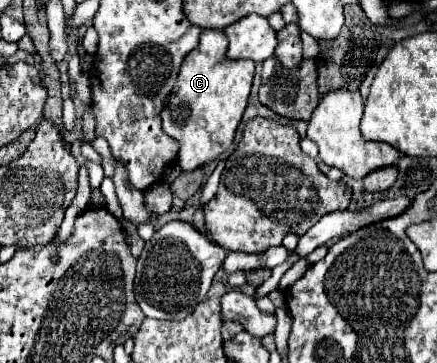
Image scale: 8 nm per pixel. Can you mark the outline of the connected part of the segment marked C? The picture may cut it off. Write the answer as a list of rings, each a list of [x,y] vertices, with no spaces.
[[[202,29],[198,47],[184,57],[168,105],[162,107],[162,129],[180,143],[178,165],[182,171],[194,171],[218,159],[232,145],[236,127],[246,109],[254,79],[254,61],[232,61],[226,57],[226,49],[228,39],[224,31]]]

